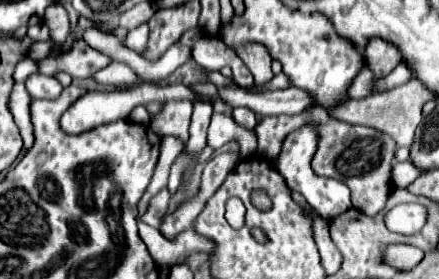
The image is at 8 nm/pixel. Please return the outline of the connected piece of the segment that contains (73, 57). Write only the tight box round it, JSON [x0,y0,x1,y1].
[39,40,113,78]

